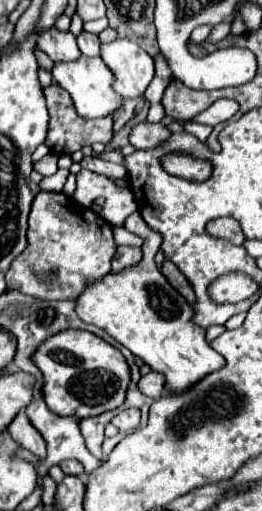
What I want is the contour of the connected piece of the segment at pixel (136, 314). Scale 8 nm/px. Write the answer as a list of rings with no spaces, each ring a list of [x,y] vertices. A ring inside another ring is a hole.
[[[138,211],[126,219],[124,227],[146,239],[142,245],[142,261],[132,269],[122,269],[118,273],[110,271],[108,277],[102,277],[102,281],[88,285],[76,299],[76,315],[84,323],[104,329],[154,371],[162,373],[166,377],[168,393],[186,391],[204,375],[220,369],[226,361],[208,345],[206,329],[192,323],[192,307],[156,267],[154,255],[160,249],[162,235],[148,229]]]

